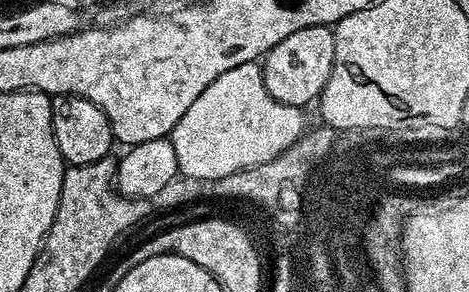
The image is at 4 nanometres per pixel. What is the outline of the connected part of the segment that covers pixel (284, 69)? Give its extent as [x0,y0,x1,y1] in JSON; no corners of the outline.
[260,25,335,107]

